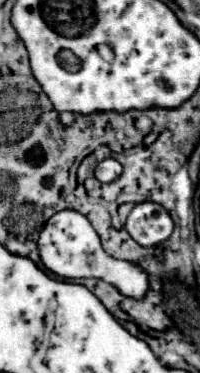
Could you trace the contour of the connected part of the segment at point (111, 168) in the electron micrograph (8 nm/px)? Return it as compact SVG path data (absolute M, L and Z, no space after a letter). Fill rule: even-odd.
M105 159L105 161L101 161L101 163L97 165L97 169L95 169L95 177L97 177L101 183L105 183L105 181L109 183L109 181L119 179L121 171L123 171L123 167L121 167L115 159Z

